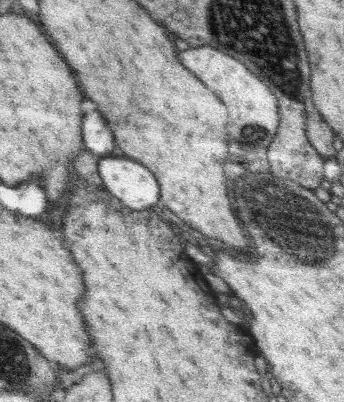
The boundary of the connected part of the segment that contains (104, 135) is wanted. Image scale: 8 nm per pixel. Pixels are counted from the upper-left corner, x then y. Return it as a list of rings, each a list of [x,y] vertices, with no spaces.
[[[93,111],[83,117],[83,145],[85,151],[95,155],[107,155],[113,151],[113,133],[107,129],[105,119]]]

